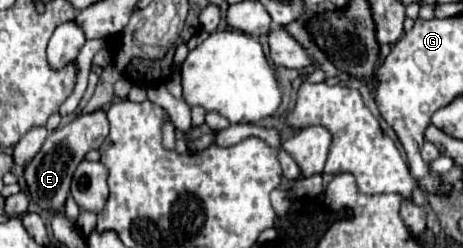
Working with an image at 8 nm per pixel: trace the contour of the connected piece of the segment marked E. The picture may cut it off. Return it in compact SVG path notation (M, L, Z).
M100 108L100 110L94 110L90 114L80 114L70 124L50 132L42 150L36 154L36 158L30 162L30 166L26 166L26 170L24 170L28 190L40 208L50 208L50 210L62 210L64 208L64 202L66 202L68 192L70 192L70 180L72 180L76 166L84 160L84 156L92 148L102 146L104 138L108 136L108 130L110 130L110 126L106 120L106 112Z

